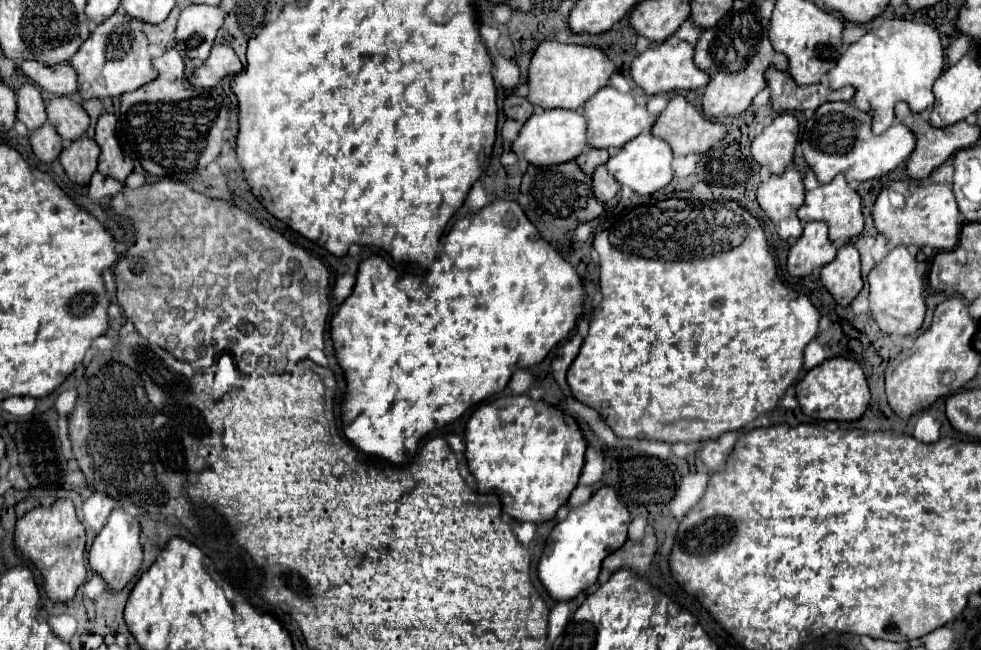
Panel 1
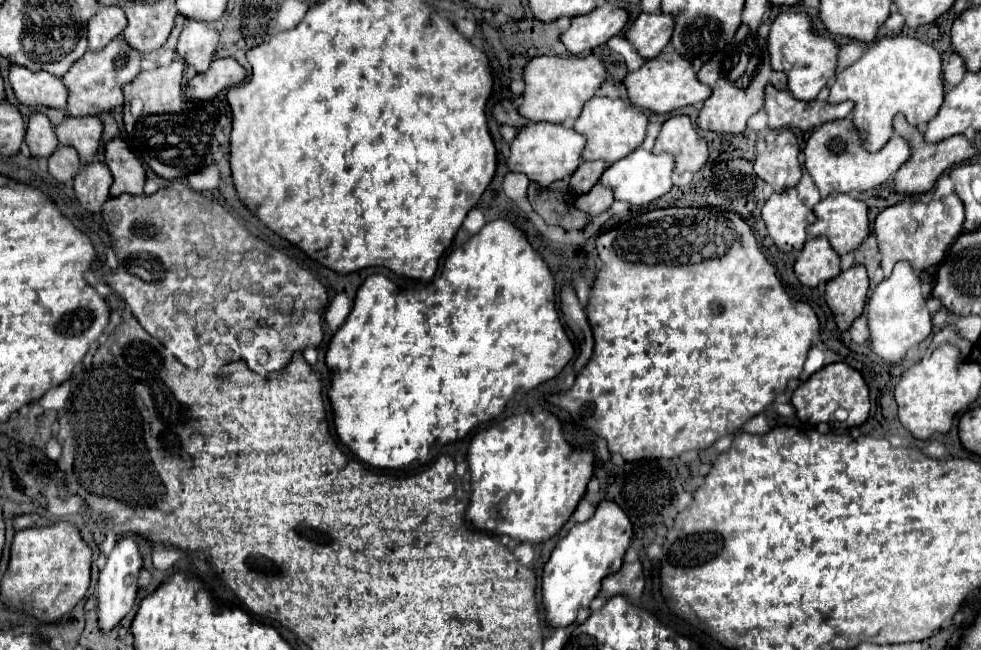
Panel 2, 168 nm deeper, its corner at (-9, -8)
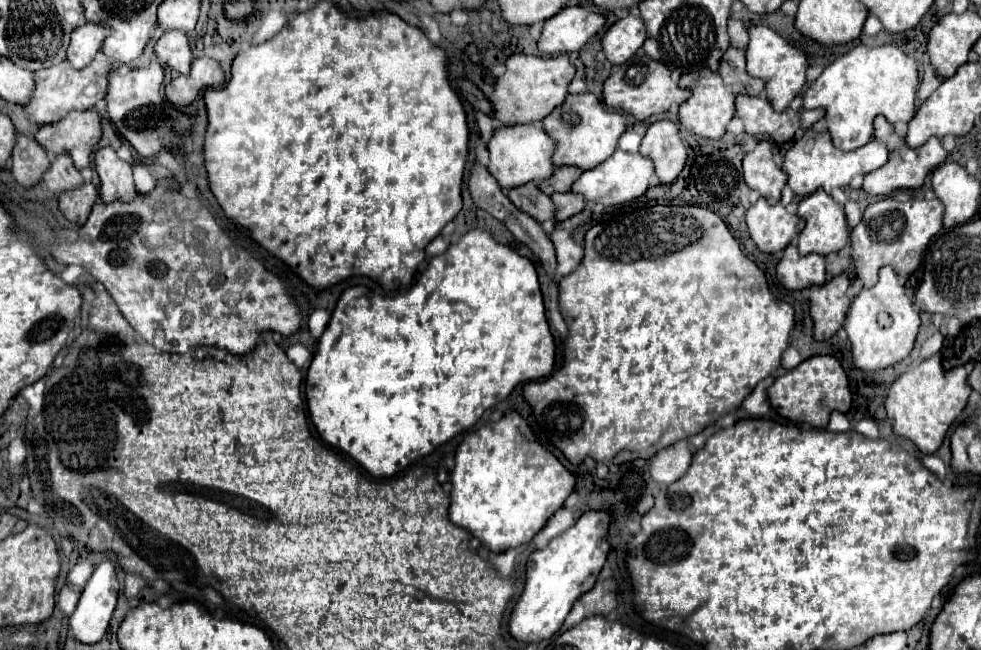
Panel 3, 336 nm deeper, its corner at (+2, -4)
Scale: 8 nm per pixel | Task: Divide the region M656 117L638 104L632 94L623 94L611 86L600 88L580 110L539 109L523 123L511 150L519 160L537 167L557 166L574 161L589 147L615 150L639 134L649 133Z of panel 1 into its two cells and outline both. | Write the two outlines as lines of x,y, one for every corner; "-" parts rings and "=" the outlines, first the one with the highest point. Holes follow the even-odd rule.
611,86
600,88
594,96
582,105
581,113
587,122
588,148
615,150
622,148
625,142
639,134
649,133
656,122
656,117
646,110
646,106
638,104
632,94
623,94
=
539,109
523,123
516,140
511,143
511,150
519,160
537,167
557,166
574,161
587,151
587,122
580,110

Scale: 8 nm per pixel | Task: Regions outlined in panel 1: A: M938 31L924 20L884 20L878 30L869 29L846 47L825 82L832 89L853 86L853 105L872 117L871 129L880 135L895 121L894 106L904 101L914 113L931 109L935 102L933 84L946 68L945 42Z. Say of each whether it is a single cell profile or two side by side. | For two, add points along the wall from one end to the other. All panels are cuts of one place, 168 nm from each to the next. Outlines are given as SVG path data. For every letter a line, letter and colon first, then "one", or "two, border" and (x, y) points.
A: one

